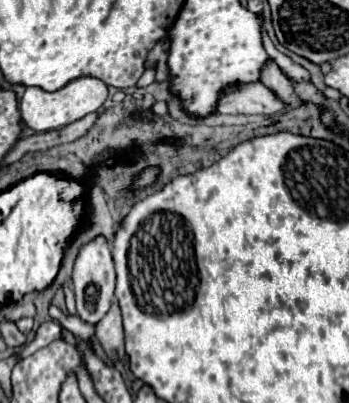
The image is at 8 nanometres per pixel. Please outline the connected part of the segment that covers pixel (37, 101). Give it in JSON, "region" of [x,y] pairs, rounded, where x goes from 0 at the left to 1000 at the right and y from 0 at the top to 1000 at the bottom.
{"region":[[[229,191],[155,231],[120,226],[109,216],[80,216],[57,251],[57,285],[63,285],[69,310],[103,330],[155,325],[235,295],[258,275],[281,275],[298,261],[304,241],[309,241],[309,216],[287,196],[269,196],[269,191]]]}

